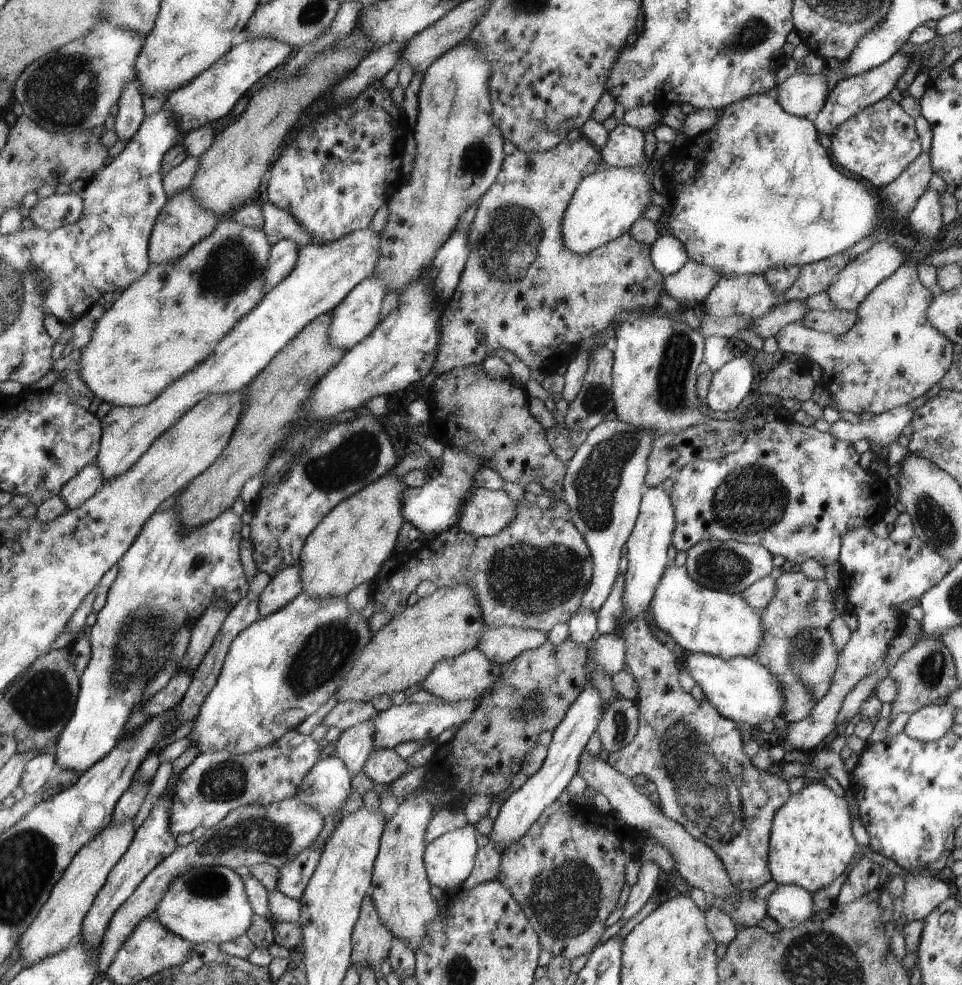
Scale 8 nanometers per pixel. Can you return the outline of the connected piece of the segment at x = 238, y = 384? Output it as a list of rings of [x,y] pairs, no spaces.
[[[366,228],[353,231],[333,242],[313,242],[310,245],[299,246],[298,261],[290,275],[265,294],[261,303],[242,318],[202,365],[176,380],[153,403],[142,407],[113,407],[102,418],[102,425],[105,426],[105,429],[102,436],[102,446],[95,462],[105,481],[127,472],[166,431],[169,431],[179,419],[182,419],[182,416],[185,416],[189,410],[192,410],[209,395],[226,395],[244,390],[265,371],[265,368],[273,361],[274,356],[277,356],[278,352],[281,352],[282,348],[285,348],[286,344],[289,344],[290,340],[293,340],[300,331],[303,331],[318,316],[332,312],[360,282],[375,274],[375,269],[381,258],[379,253],[381,244],[382,236],[380,232],[376,233],[371,228]]]

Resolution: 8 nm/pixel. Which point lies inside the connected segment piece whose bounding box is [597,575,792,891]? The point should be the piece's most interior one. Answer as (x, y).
(693, 754)

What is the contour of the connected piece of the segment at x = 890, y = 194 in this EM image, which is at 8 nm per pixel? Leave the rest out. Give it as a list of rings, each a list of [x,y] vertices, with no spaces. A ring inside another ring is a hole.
[[[921,115],[915,120],[923,152],[906,168],[905,172],[902,172],[901,176],[898,176],[897,180],[894,180],[889,187],[883,188],[886,199],[890,200],[898,220],[909,216],[920,196],[926,192],[930,178],[935,174],[930,153],[933,140],[931,125]]]

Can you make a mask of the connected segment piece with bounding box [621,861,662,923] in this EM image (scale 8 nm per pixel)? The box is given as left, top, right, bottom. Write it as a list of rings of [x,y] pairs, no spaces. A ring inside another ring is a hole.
[[[653,861],[642,863],[638,882],[631,887],[630,897],[626,900],[622,922],[625,923],[638,913],[656,890],[657,881],[661,874],[658,864]]]

